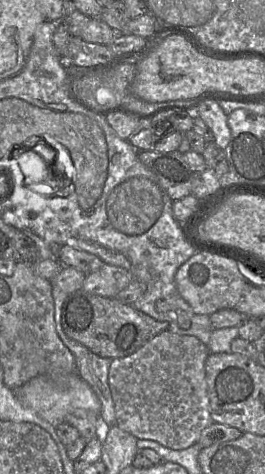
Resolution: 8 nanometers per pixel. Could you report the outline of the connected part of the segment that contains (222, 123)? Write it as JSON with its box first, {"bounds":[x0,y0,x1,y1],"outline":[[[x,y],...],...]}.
{"bounds":[191,100,231,149],"outline":[[[207,100],[191,109],[191,117],[199,116],[213,133],[216,145],[225,149],[230,142],[231,130],[228,126],[228,116],[224,113],[220,104],[213,100]]]}

